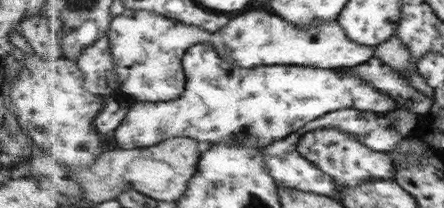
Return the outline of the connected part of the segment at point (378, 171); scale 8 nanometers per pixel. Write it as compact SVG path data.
M321 128L306 133L301 138L299 150L319 169L334 177L340 187L351 189L369 180L391 180L396 177L397 169L388 153L375 151L352 133L337 128Z

